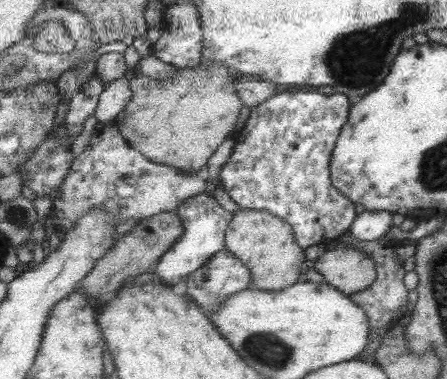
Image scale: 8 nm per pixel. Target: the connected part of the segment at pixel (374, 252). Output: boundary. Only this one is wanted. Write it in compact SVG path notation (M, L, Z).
M347 231L339 240L349 247L367 252L376 262L377 280L364 291L359 291L351 295L353 298L352 301L367 312L371 322L369 345L367 345L367 349L365 349L365 352L361 354L359 359L376 363L375 354L377 349L381 347L381 343L383 343L384 331L391 328L395 314L397 314L401 308L407 307L407 304L409 304L413 298L412 292L407 290L407 286L405 286L405 274L407 274L407 270L403 268L403 263L399 261L397 251L395 251L395 246L399 242L389 239L387 236L382 236L372 241L361 241L361 239L353 237L351 231Z

